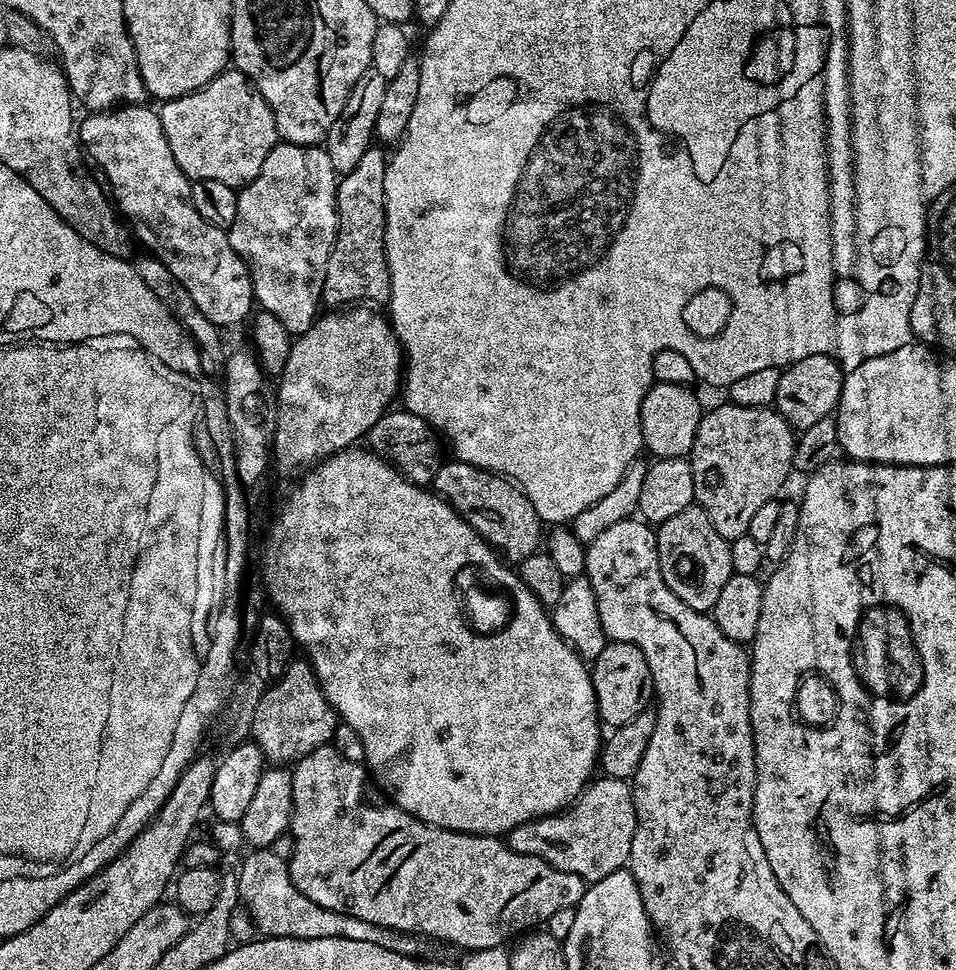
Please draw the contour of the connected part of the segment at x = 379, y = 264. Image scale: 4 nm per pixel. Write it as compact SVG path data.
M373 146L362 154L354 170L343 173L336 186L336 209L340 225L330 258L326 262L326 282L323 303L328 306L348 306L368 300L387 301L392 294L390 266L386 258L386 170L385 149Z

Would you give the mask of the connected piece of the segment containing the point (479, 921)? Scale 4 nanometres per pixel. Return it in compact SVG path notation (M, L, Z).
M335 746L319 748L309 756L301 758L295 765L292 784L294 802L290 836L296 839L296 849L293 850L292 856L290 855L288 869L292 874L292 881L298 886L298 890L302 890L302 894L306 894L306 898L310 898L310 902L314 902L331 912L353 916L362 922L370 922L383 928L393 928L396 932L419 934L421 937L434 936L438 940L457 944L460 950L477 952L483 948L499 948L507 945L509 943L507 940L511 936L517 935L516 937L519 937L521 934L531 933L537 927L535 924L547 925L550 914L554 914L554 910L575 908L584 896L586 882L582 878L578 878L578 874L558 870L554 866L542 862L542 858L534 858L530 854L518 854L508 847L501 837L479 836L469 832L451 832L445 828L435 828L434 825L422 822L416 816L412 816L377 787L369 769L361 761L352 760L349 756L345 756Z

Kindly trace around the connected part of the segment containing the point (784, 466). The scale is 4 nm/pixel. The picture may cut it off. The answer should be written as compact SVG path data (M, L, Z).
M731 402L723 403L709 412L707 409L701 415L690 459L694 470L695 503L708 515L710 522L714 522L714 530L718 530L724 540L731 542L748 534L750 521L754 519L758 506L777 499L776 491L787 482L788 475L793 475L792 459L798 436L775 407L751 408Z

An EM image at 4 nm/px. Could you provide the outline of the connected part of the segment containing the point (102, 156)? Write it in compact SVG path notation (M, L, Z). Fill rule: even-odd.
M125 105L117 110L93 112L85 117L85 120L81 119L78 124L78 135L83 151L97 169L100 167L104 171L103 179L110 189L111 199L121 217L130 224L132 220L131 227L134 229L135 239L139 243L141 240L149 248L147 251L169 268L174 278L194 298L198 310L202 310L202 314L210 318L210 322L225 326L225 324L240 324L244 319L247 321L254 312L252 275L248 272L244 259L228 241L227 231L202 218L202 214L198 214L198 210L192 205L192 181L174 160L170 142L162 130L159 111L152 109L151 112L148 106L143 105Z

